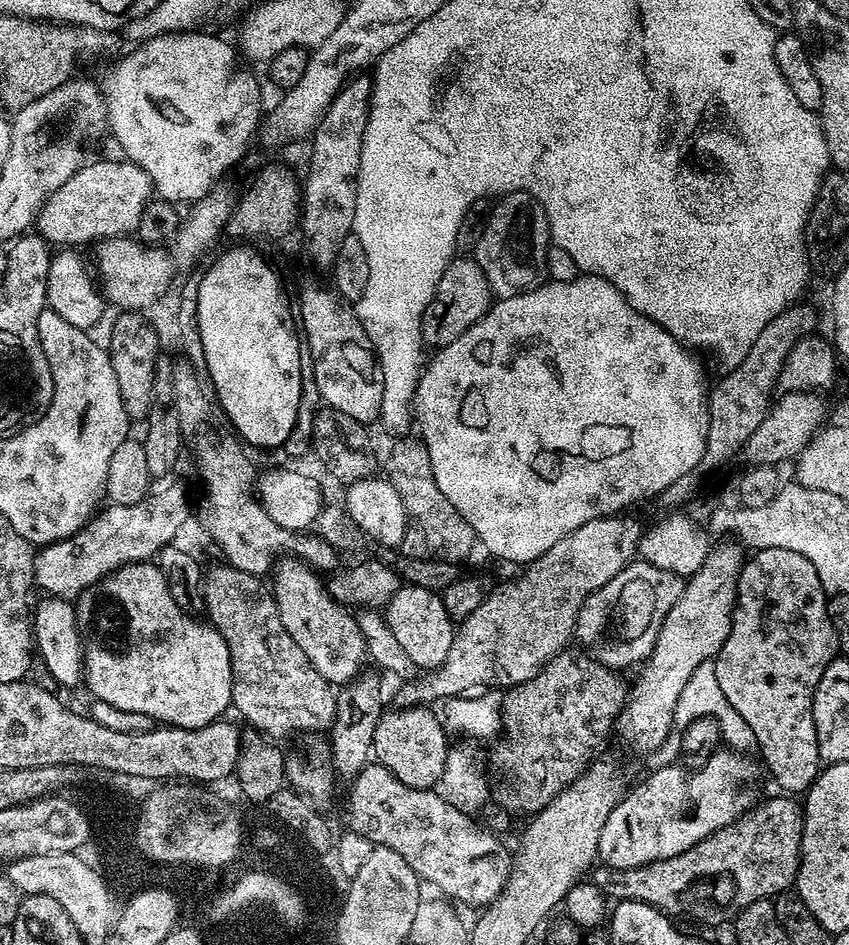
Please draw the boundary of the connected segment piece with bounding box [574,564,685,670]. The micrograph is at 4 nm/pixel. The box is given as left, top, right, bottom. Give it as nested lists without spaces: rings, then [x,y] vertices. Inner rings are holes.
[[[653,564],[652,572],[658,574],[658,584],[654,574],[640,574],[628,578],[630,572],[626,570],[626,574],[614,577],[612,582],[602,586],[599,592],[590,594],[578,614],[575,639],[580,639],[585,644],[581,645],[588,650],[593,650],[592,648],[600,644],[601,654],[599,653],[598,659],[608,668],[621,670],[620,668],[627,664],[639,665],[647,657],[656,644],[668,611],[684,590],[685,581],[673,572],[667,572]],[[600,616],[608,616],[608,621],[603,624]]]

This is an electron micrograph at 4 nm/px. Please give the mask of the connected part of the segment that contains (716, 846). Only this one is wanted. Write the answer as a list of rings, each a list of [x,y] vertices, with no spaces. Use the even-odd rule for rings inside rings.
[[[776,794],[773,800],[765,804],[757,803],[737,816],[733,824],[727,824],[712,832],[705,840],[700,840],[690,850],[677,856],[655,860],[637,868],[622,868],[611,873],[612,892],[617,901],[641,900],[644,904],[654,906],[659,912],[696,912],[700,920],[708,916],[712,924],[723,920],[731,921],[746,906],[759,900],[784,894],[796,883],[796,871],[800,865],[800,843],[804,834],[804,813],[795,799],[784,794]]]

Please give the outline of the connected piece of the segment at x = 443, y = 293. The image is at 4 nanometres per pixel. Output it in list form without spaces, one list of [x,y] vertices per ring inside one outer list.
[[[453,259],[448,269],[442,274],[442,282],[438,282],[438,290],[434,298],[426,306],[424,320],[420,324],[420,333],[425,345],[429,349],[439,350],[444,348],[458,334],[465,332],[474,322],[478,322],[488,313],[493,303],[494,293],[488,287],[488,279],[482,270],[482,266],[476,264],[475,259]]]

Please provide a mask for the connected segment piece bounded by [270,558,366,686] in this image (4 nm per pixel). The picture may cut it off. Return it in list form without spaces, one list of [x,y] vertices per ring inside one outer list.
[[[299,558],[281,560],[284,561],[280,565],[275,565],[276,577],[270,581],[270,589],[276,598],[278,613],[287,633],[310,658],[314,669],[322,674],[322,678],[333,686],[344,683],[347,685],[355,680],[361,671],[360,663],[363,662],[364,656],[366,660],[365,642],[356,625],[355,615],[328,593],[325,581],[319,580],[312,573],[315,571],[305,561]]]

